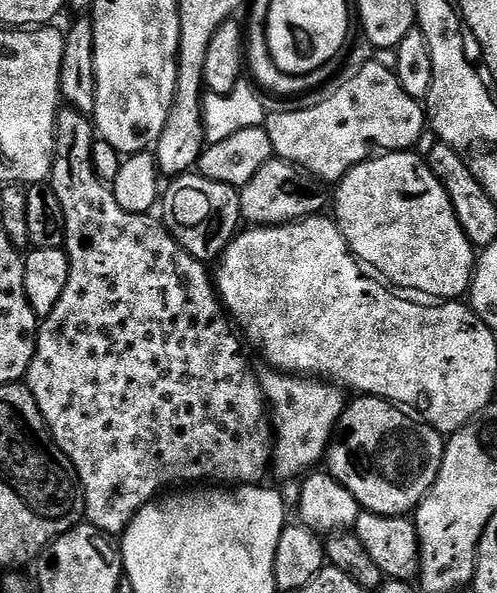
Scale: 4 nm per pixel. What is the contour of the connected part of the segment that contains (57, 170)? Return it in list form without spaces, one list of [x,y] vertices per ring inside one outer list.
[[[67,107],[61,108],[56,115],[56,154],[52,160],[52,175],[50,184],[54,195],[58,195],[58,203],[62,203],[62,211],[66,215],[66,235],[64,236],[64,249],[68,254],[68,262],[70,263],[70,279],[66,279],[66,291],[62,291],[62,299],[58,299],[58,303],[54,307],[54,311],[50,311],[50,315],[43,318],[42,324],[39,326],[36,334],[36,354],[28,368],[26,384],[28,389],[34,395],[34,399],[38,403],[40,413],[44,416],[44,422],[48,424],[48,430],[52,433],[52,438],[56,441],[56,445],[70,459],[70,463],[76,469],[76,473],[80,477],[80,487],[84,490],[84,512],[86,514],[87,524],[93,525],[94,528],[100,530],[105,535],[123,534],[128,525],[134,519],[134,515],[138,515],[138,511],[142,507],[146,507],[151,501],[157,500],[171,485],[180,485],[176,487],[188,487],[191,481],[200,481],[196,483],[214,483],[218,479],[227,479],[233,487],[242,485],[258,485],[261,484],[267,475],[267,467],[269,469],[270,462],[274,457],[274,429],[270,424],[269,414],[266,412],[266,402],[264,400],[264,390],[261,389],[257,374],[252,374],[248,370],[248,361],[244,358],[244,353],[240,350],[241,338],[234,332],[233,326],[230,324],[229,318],[222,315],[222,305],[218,300],[217,294],[214,292],[214,281],[211,276],[204,274],[206,269],[205,262],[197,261],[195,257],[189,255],[182,246],[178,244],[172,237],[172,233],[166,226],[163,220],[157,219],[152,215],[141,215],[139,213],[127,213],[118,203],[118,199],[111,191],[111,188],[105,182],[98,179],[98,175],[92,166],[92,142],[94,140],[94,125],[85,114],[77,113],[75,109]]]

